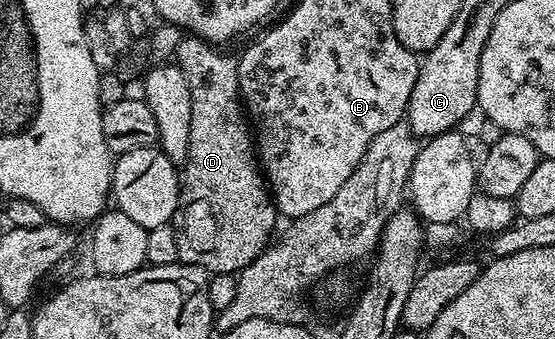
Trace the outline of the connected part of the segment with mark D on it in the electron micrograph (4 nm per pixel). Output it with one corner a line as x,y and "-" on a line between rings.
195,36
181,37
176,45
174,55
175,65
179,66
182,73
186,76
186,84
190,84
190,152
182,167
182,177
180,180
180,207
176,209
174,225
176,235
178,236
178,256
180,261
185,262
187,266
200,266
207,270
209,275
213,274
235,274
245,270
251,262
264,253
273,241
272,229
276,226
278,211
275,201
270,193
270,187
262,173
262,167
258,161
258,151
254,145
254,134
250,129
249,119
246,117
245,107
242,105
240,96
240,71
235,57
227,58
223,54
223,49
217,48
211,42
205,42
204,39

